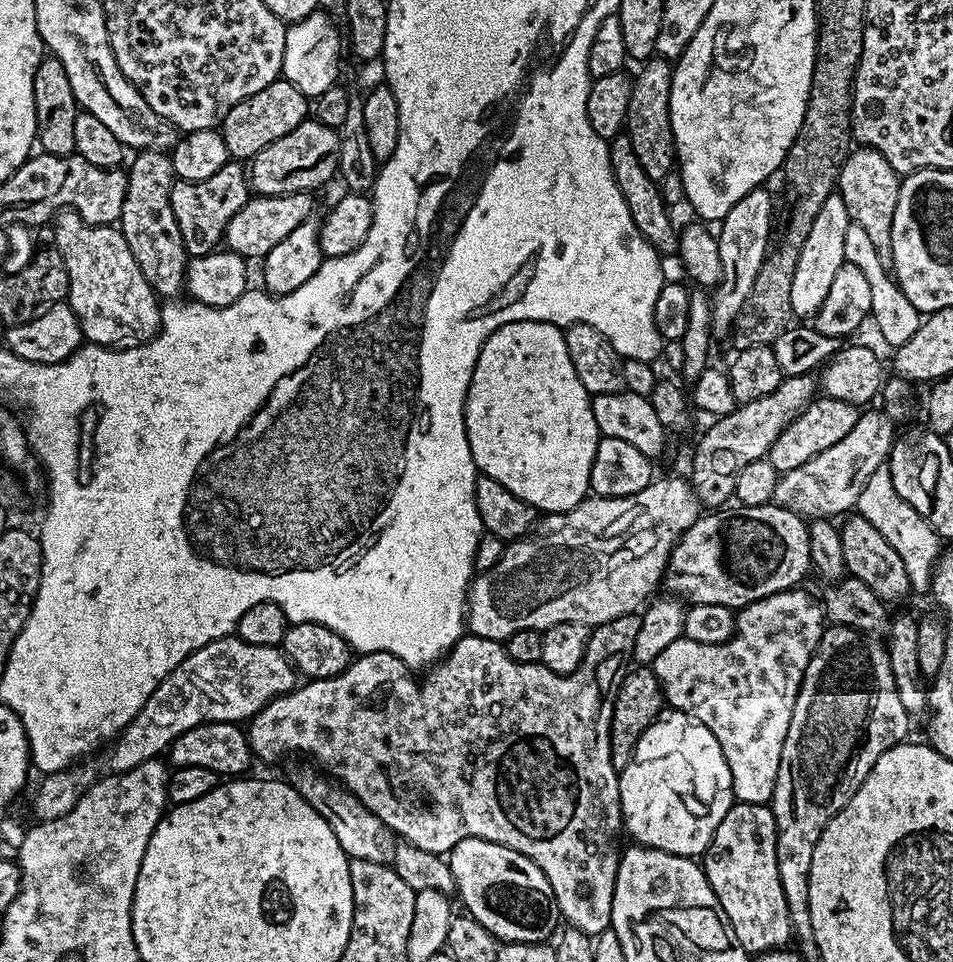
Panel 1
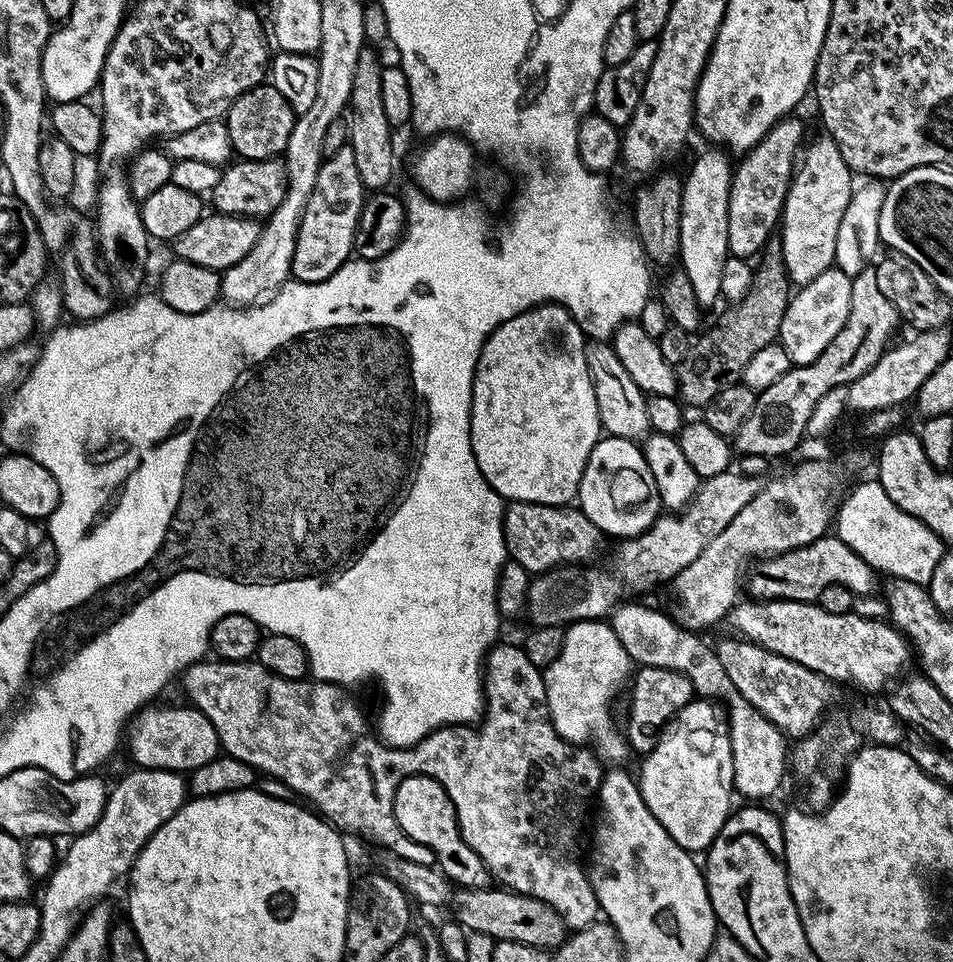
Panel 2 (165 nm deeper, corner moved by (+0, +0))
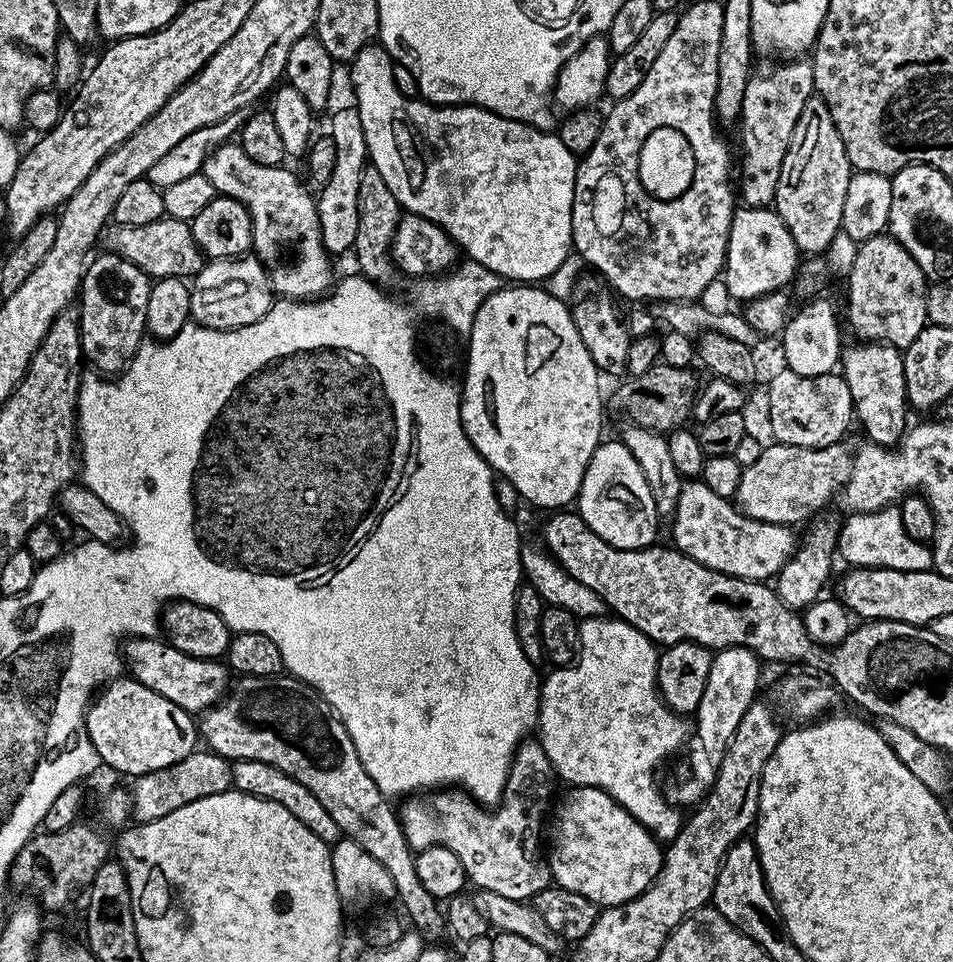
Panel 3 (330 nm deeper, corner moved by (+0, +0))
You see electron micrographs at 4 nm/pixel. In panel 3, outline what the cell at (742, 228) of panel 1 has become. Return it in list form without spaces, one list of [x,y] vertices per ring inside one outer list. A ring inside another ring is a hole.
[[[807,59],[780,63],[769,72],[757,71],[748,81],[746,98],[742,98],[738,129],[744,161],[738,164],[738,196],[750,208],[767,208],[775,201],[782,162],[786,162],[786,150],[790,150],[790,138],[794,138],[794,126],[802,118],[802,106],[814,96],[812,66]]]

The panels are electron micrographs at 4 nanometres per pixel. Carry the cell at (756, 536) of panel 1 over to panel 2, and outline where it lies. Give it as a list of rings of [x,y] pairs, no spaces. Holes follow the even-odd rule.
[[[836,534],[819,536],[801,548],[761,559],[747,573],[746,592],[757,600],[806,600],[819,601],[826,586],[846,586],[853,597],[868,596],[876,588],[878,572],[850,548]]]

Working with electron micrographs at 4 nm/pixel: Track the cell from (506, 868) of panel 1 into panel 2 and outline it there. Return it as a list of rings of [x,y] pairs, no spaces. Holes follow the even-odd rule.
[[[443,790],[436,792],[430,793],[421,804],[416,800],[410,801],[408,808],[404,805],[405,793],[403,791],[396,792],[392,809],[398,826],[403,832],[411,834],[419,844],[428,848],[440,871],[448,877],[453,885],[464,890],[489,887],[488,867],[482,862],[482,858],[478,858],[478,854],[474,854],[474,850],[460,837],[460,823],[458,814],[454,810],[454,802],[450,802],[450,798]]]

